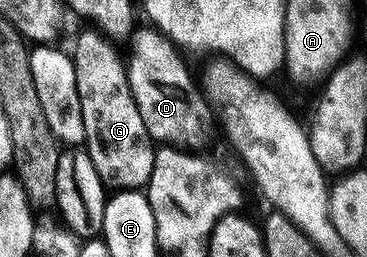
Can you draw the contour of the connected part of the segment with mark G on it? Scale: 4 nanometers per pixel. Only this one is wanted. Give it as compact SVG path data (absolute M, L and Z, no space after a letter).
M85 26L71 47L75 87L79 90L79 107L83 109L83 147L91 162L95 162L106 189L141 190L151 178L155 142L147 134L147 126L143 126L139 106L135 106L126 61L114 48L114 41L93 26Z

